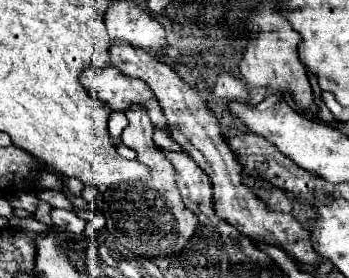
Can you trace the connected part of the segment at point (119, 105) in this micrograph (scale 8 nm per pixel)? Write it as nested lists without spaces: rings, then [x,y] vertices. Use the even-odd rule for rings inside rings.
[[[86,67],[80,75],[80,83],[90,91],[92,97],[104,101],[112,111],[126,111],[132,103],[144,103],[148,115],[156,127],[166,127],[166,119],[154,93],[142,79],[122,75],[116,67]]]

